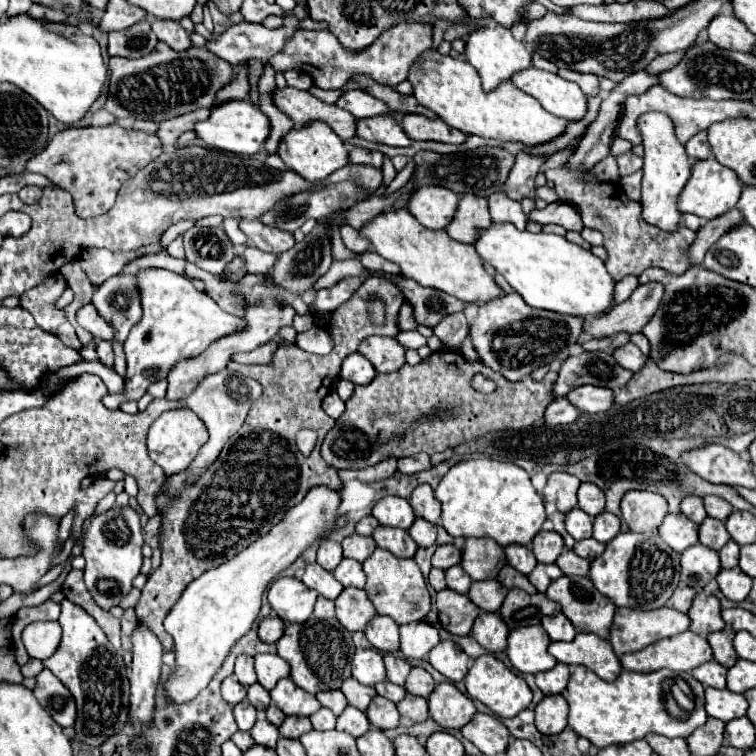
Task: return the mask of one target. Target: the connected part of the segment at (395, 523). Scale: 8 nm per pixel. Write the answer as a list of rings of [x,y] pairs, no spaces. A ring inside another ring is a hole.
[[[392,495],[380,499],[374,505],[372,515],[380,521],[380,525],[390,525],[390,527],[400,527],[400,529],[410,529],[410,525],[416,519],[410,501],[402,497],[392,497]]]

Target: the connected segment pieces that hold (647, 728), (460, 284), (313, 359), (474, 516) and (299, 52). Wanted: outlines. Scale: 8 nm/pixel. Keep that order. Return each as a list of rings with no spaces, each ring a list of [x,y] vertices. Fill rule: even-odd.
[[[576,665],[566,689],[566,701],[570,705],[568,725],[580,735],[586,737],[596,747],[604,749],[608,745],[632,743],[644,739],[648,733],[658,733],[664,737],[688,737],[692,731],[702,727],[708,719],[704,709],[704,687],[690,673],[678,673],[670,669],[634,673],[622,671],[616,681],[608,683],[594,675],[594,671],[584,665]],[[678,681],[686,681],[692,691],[692,707],[686,711],[686,705],[676,701],[670,693],[670,687]]]
[[[406,209],[382,211],[366,221],[358,233],[372,243],[372,249],[380,257],[396,263],[400,267],[400,275],[414,279],[424,287],[440,289],[468,303],[484,303],[500,295],[500,287],[496,285],[494,277],[484,271],[482,261],[472,245],[450,239],[444,229],[432,231],[420,225]]]
[[[368,277],[360,285],[360,295],[354,295],[348,299],[348,303],[342,303],[336,311],[332,311],[328,323],[324,323],[334,341],[334,349],[328,355],[314,355],[292,345],[278,347],[272,363],[266,365],[240,365],[236,361],[228,363],[228,369],[234,373],[260,381],[264,385],[262,397],[254,401],[242,429],[224,445],[216,463],[212,463],[212,467],[208,467],[208,471],[196,479],[196,483],[192,483],[192,487],[188,487],[188,491],[184,491],[176,503],[172,503],[172,507],[168,507],[168,495],[184,487],[184,475],[188,475],[188,469],[168,477],[164,491],[156,495],[156,507],[162,517],[158,537],[162,563],[148,577],[148,583],[142,589],[142,597],[136,605],[136,615],[138,621],[160,639],[164,653],[172,651],[172,637],[166,633],[162,621],[192,579],[232,559],[260,535],[266,535],[268,529],[276,525],[290,507],[298,505],[312,487],[328,485],[330,489],[342,489],[336,469],[326,465],[320,457],[318,443],[324,439],[326,431],[334,427],[334,419],[324,413],[320,403],[336,385],[342,361],[354,353],[366,337],[396,337],[400,333],[398,311],[402,303],[404,295],[396,285],[380,277]],[[372,293],[380,295],[388,305],[386,323],[382,327],[372,325],[366,313],[366,297]],[[302,429],[318,433],[318,443],[308,457],[296,447],[296,433]]]
[[[470,459],[456,463],[434,491],[442,503],[442,527],[452,537],[490,537],[498,545],[528,545],[546,521],[544,499],[534,489],[530,475],[514,465],[492,459]]]
[[[400,23],[384,31],[380,39],[376,39],[376,43],[372,43],[372,47],[368,47],[366,51],[344,51],[344,47],[340,47],[340,41],[330,31],[302,29],[286,43],[280,53],[270,59],[270,65],[276,71],[298,69],[302,73],[308,73],[322,89],[340,89],[352,75],[370,75],[382,85],[396,87],[400,81],[406,79],[408,69],[416,61],[416,57],[424,49],[432,47],[432,37],[434,27],[430,23]]]

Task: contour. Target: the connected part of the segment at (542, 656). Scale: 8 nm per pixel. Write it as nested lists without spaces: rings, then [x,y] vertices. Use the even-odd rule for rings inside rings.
[[[542,625],[536,627],[518,627],[508,635],[508,657],[516,671],[520,673],[540,673],[556,665],[556,659],[548,653],[548,633]]]

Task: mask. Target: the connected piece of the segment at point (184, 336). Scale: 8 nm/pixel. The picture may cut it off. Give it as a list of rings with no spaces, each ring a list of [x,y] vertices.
[[[146,267],[136,273],[136,287],[140,291],[142,319],[138,327],[132,327],[124,341],[126,353],[126,377],[120,395],[106,395],[102,403],[108,409],[118,409],[124,401],[138,401],[150,383],[168,375],[172,365],[180,359],[200,355],[214,339],[246,327],[244,319],[238,319],[220,309],[220,305],[206,293],[198,291],[194,283],[182,275],[160,267]]]

